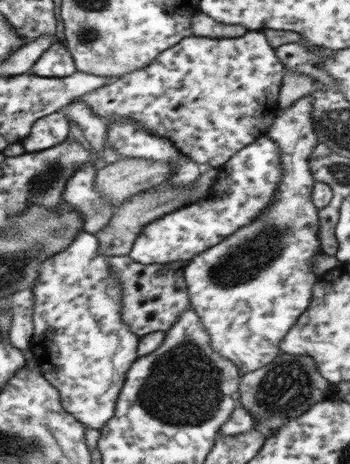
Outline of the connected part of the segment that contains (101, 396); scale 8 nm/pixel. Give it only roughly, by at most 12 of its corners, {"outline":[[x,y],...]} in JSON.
{"outline":[[94,233],[43,261],[26,353],[87,428],[141,339]]}

